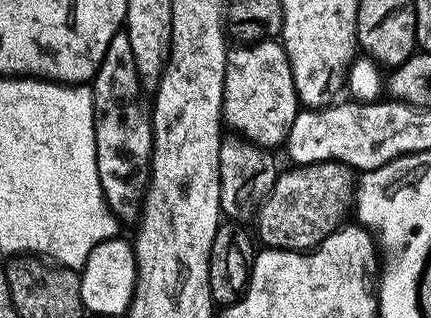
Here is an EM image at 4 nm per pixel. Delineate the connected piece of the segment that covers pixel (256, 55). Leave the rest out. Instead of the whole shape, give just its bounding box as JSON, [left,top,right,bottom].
[223,38,301,149]

